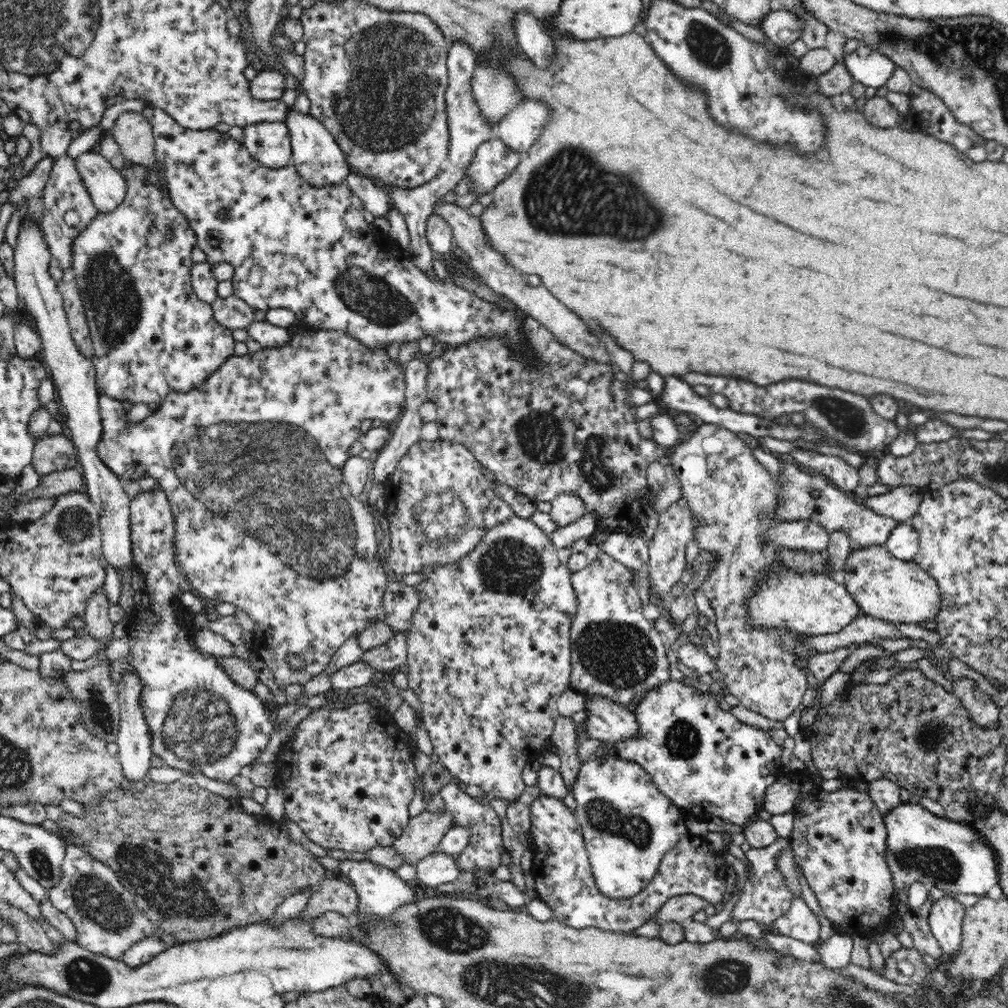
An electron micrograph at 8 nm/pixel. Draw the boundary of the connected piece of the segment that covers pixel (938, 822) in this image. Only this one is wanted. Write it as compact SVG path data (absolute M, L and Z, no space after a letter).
M902 802L883 814L887 830L885 850L888 871L892 873L896 892L907 890L912 883L929 884L955 895L975 895L982 898L1000 882L995 852L968 822L954 821L928 812L920 804Z

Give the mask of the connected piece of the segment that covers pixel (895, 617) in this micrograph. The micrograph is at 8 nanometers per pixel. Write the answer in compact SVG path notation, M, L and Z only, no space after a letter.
M872 544L851 549L840 580L854 597L863 614L889 623L920 624L930 622L942 608L940 587L920 565L892 556L884 545Z

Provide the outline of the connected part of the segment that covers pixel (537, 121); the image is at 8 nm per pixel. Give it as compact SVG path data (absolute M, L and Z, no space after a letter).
M526 99L498 122L496 136L510 149L525 154L535 144L550 116L552 114L544 102Z

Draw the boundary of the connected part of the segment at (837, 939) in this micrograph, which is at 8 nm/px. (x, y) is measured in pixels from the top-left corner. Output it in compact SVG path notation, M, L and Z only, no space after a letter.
M836 932L828 940L818 940L814 943L814 948L820 955L821 962L828 968L839 970L850 964L850 953L853 946L853 938L849 934L838 934Z

